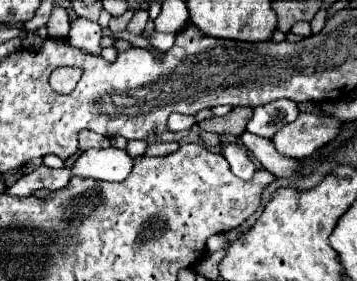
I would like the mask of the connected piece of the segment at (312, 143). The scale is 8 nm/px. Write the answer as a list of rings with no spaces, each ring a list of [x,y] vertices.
[[[301,112],[295,122],[283,126],[273,136],[273,144],[281,156],[305,158],[333,140],[339,132],[339,126],[341,122],[337,118]]]

